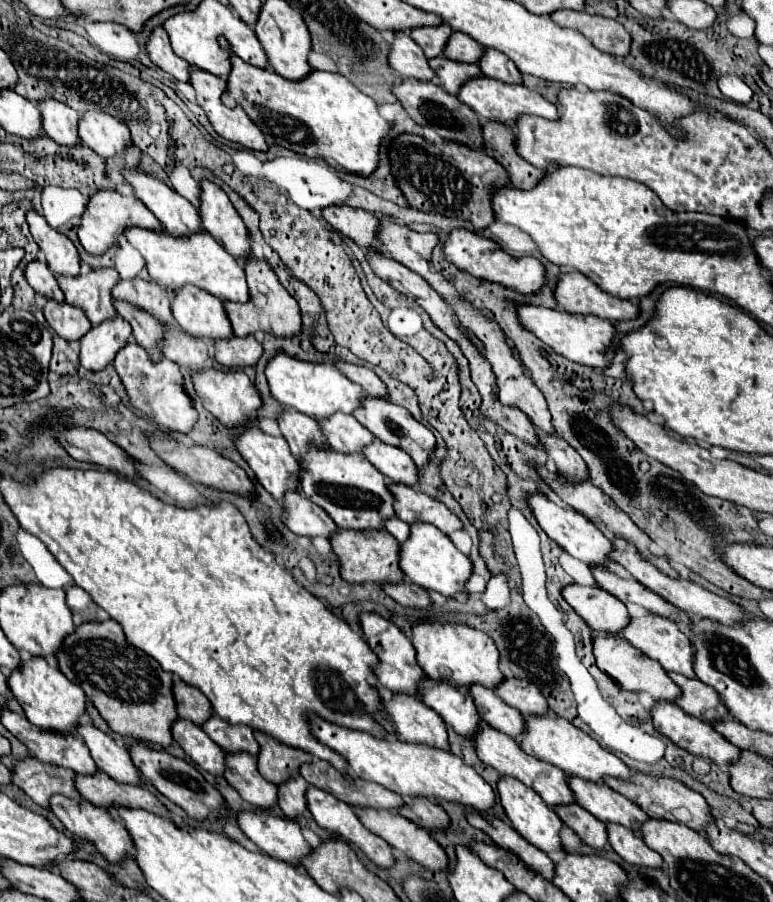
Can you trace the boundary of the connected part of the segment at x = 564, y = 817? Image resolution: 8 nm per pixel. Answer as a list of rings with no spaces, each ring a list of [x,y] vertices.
[[[574,804],[574,806],[554,806],[554,812],[588,846],[592,846],[594,850],[604,850],[604,846],[608,844],[608,832],[606,832],[606,826],[598,818],[594,818],[590,812],[586,812],[578,804]]]

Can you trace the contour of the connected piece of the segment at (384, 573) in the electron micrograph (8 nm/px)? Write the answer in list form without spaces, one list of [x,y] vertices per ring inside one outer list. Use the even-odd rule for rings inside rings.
[[[384,528],[382,530],[338,530],[330,538],[332,552],[338,558],[340,574],[346,582],[400,582],[402,570],[398,566],[398,542]]]

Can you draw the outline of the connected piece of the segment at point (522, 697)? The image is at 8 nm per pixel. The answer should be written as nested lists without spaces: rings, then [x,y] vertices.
[[[506,676],[506,682],[498,686],[496,694],[516,710],[520,710],[524,716],[536,716],[536,714],[546,714],[548,706],[546,700],[542,698],[540,690],[534,688],[532,682],[522,682],[514,676]]]

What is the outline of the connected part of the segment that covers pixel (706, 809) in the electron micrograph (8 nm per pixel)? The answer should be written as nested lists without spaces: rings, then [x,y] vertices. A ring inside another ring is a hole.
[[[632,772],[630,782],[622,782],[622,778],[606,778],[606,784],[612,790],[616,790],[616,792],[624,794],[626,798],[630,798],[632,802],[636,802],[650,818],[678,822],[678,824],[684,824],[698,832],[702,832],[704,826],[708,822],[712,822],[710,806],[706,804],[706,800],[698,792],[694,792],[692,788],[682,784],[680,780],[666,778],[666,776],[652,776],[652,774],[644,774],[644,772]]]

